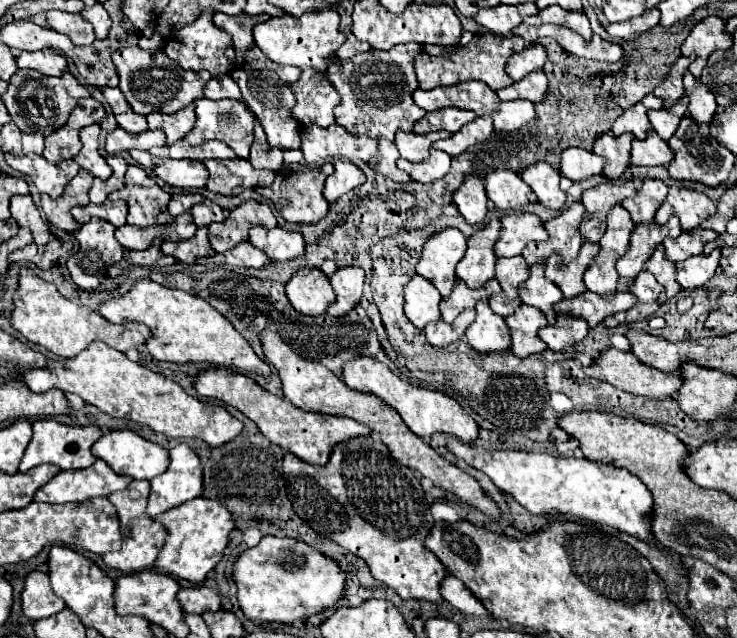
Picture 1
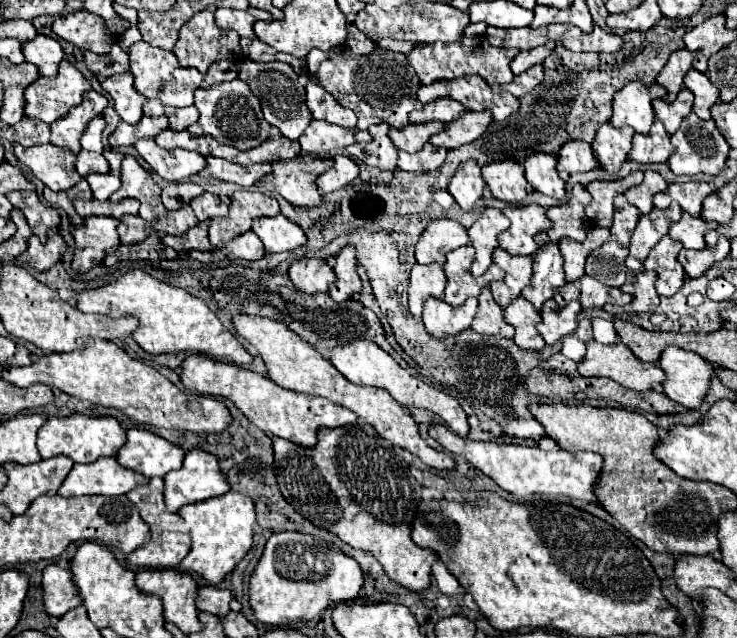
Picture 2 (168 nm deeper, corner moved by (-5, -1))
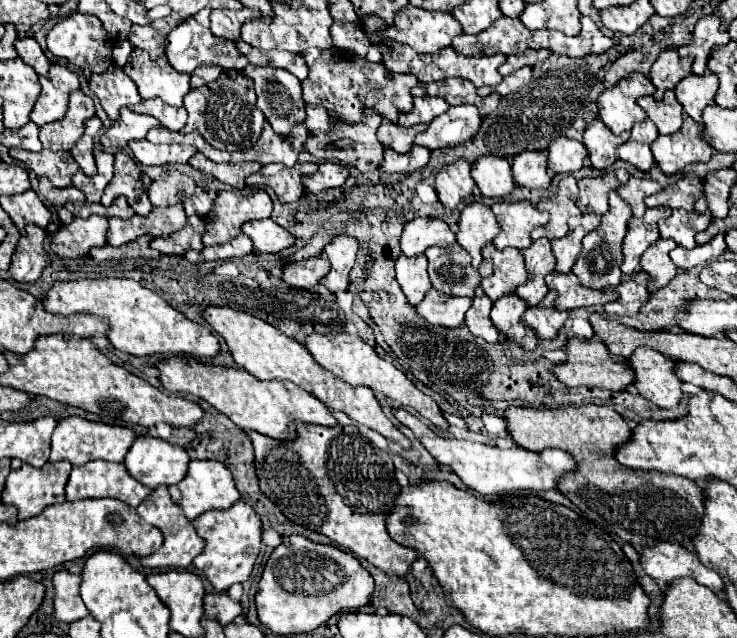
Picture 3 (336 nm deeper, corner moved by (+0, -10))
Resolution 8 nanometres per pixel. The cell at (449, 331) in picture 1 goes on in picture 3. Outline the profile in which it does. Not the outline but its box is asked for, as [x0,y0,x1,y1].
[416,289,472,329]

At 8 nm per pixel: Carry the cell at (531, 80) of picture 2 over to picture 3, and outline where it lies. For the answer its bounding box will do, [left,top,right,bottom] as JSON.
[478,67,532,97]

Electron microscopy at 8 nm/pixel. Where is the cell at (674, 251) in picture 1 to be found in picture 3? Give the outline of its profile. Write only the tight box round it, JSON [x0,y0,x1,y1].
[660,211,712,247]

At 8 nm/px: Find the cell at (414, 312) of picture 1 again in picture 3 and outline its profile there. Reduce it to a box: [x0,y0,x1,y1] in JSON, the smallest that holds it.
[396,255,432,307]

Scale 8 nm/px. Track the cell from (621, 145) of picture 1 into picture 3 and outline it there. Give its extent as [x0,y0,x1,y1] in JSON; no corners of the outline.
[584,119,628,169]

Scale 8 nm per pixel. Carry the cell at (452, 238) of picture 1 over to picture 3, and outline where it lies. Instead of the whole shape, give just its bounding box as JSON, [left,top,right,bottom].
[400,217,456,255]

